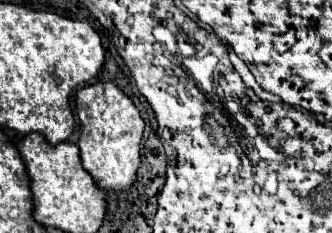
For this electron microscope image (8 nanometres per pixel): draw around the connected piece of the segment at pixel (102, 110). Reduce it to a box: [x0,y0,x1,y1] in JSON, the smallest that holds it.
[76,81,144,191]

